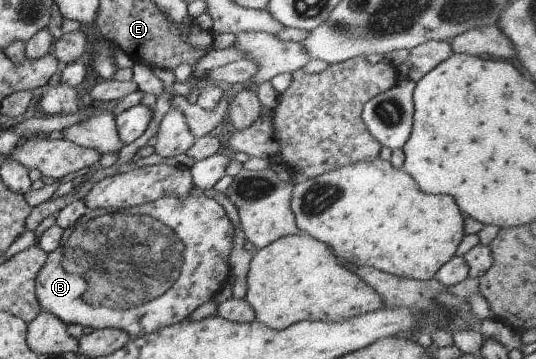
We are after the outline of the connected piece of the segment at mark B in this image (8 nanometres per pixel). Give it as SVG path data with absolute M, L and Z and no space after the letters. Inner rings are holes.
M185 196L185 198L164 197L158 200L122 209L121 211L88 211L86 215L79 218L73 227L63 229L61 240L55 250L47 253L45 264L39 268L33 292L42 312L53 314L66 326L69 324L89 327L92 329L119 328L129 336L129 340L158 332L173 324L182 322L193 310L203 303L208 302L216 293L219 293L230 276L228 257L232 248L232 237L234 228L225 214L225 210L212 198L206 196Z

